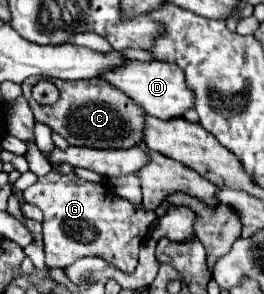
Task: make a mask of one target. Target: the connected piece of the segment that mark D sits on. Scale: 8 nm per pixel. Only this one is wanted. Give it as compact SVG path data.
M127 60L123 66L103 70L101 78L113 84L117 90L121 90L125 96L129 96L137 106L145 110L145 114L151 114L163 120L183 116L185 110L193 108L193 96L183 82L183 70L179 70L179 66L175 64L167 64L159 60L149 60L149 62Z

